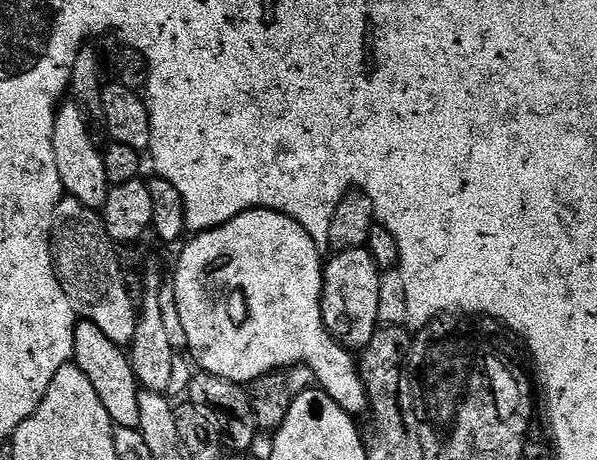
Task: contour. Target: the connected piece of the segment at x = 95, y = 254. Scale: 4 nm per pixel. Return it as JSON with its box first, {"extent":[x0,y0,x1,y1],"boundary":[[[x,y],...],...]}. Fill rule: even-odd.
{"extent":[50,196,138,348],"boundary":[[[69,196],[59,199],[50,225],[50,255],[54,274],[68,296],[70,309],[79,319],[88,320],[115,345],[124,348],[133,340],[138,310],[136,302],[130,299],[122,282],[120,266],[114,252],[115,247],[104,228],[102,216],[95,210]]]}

